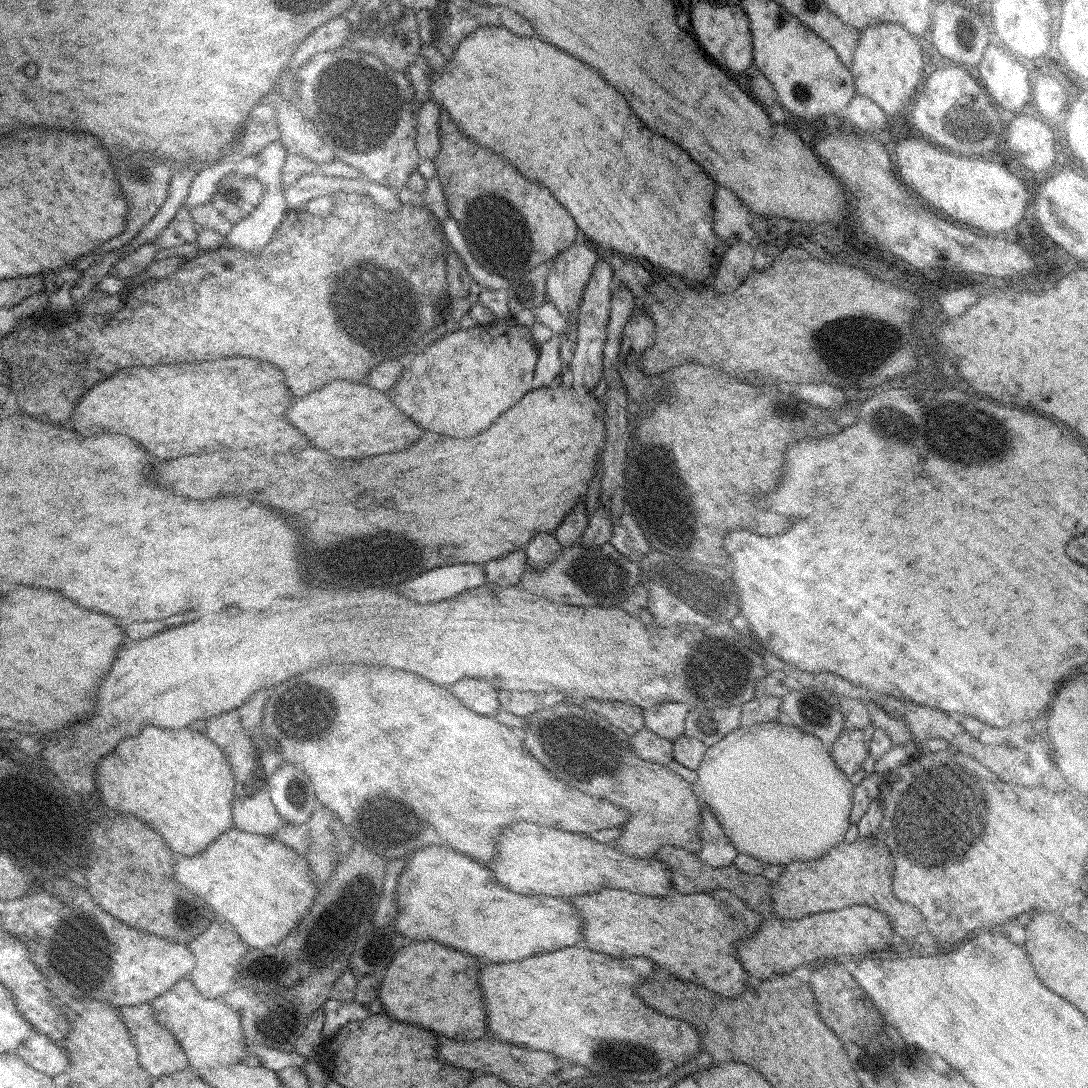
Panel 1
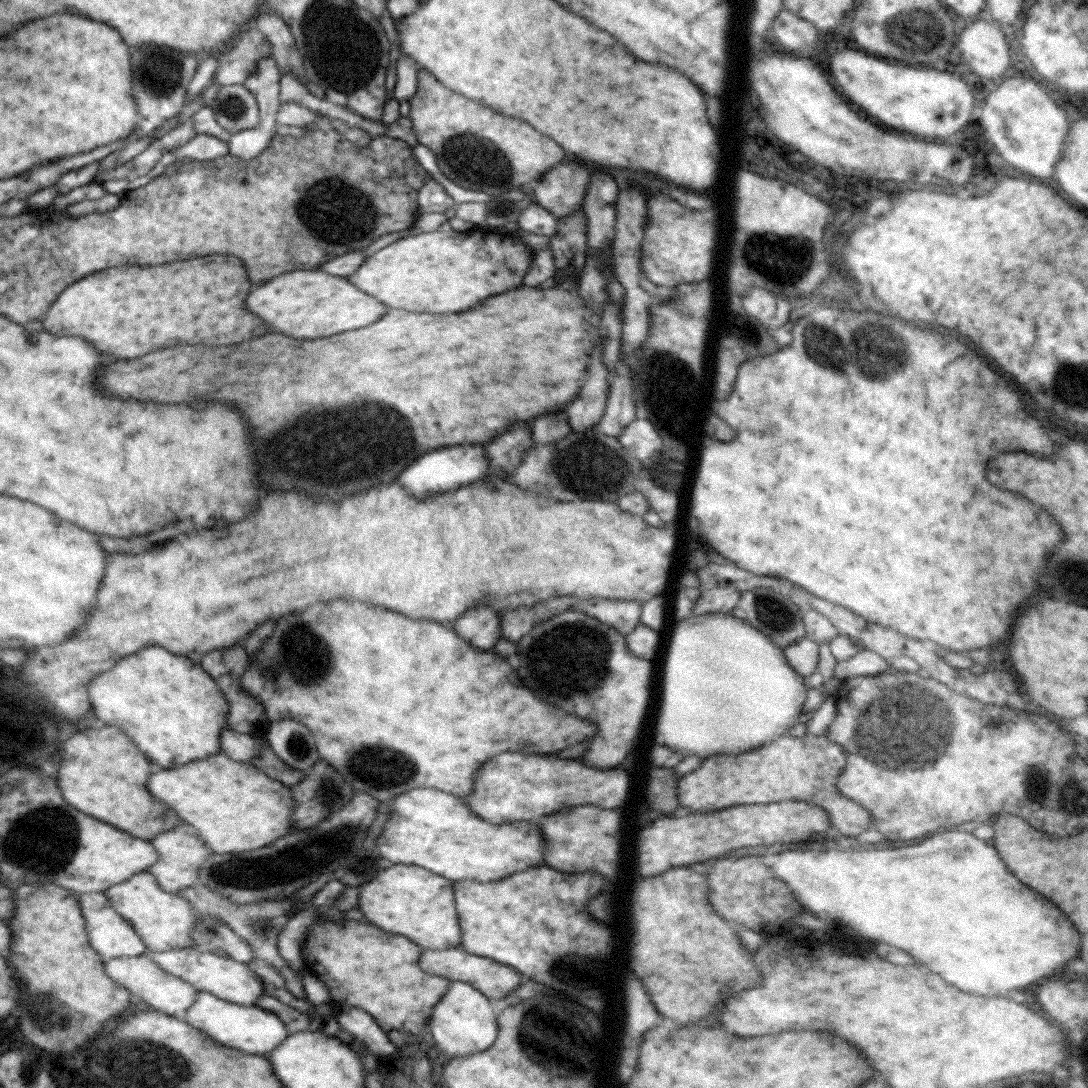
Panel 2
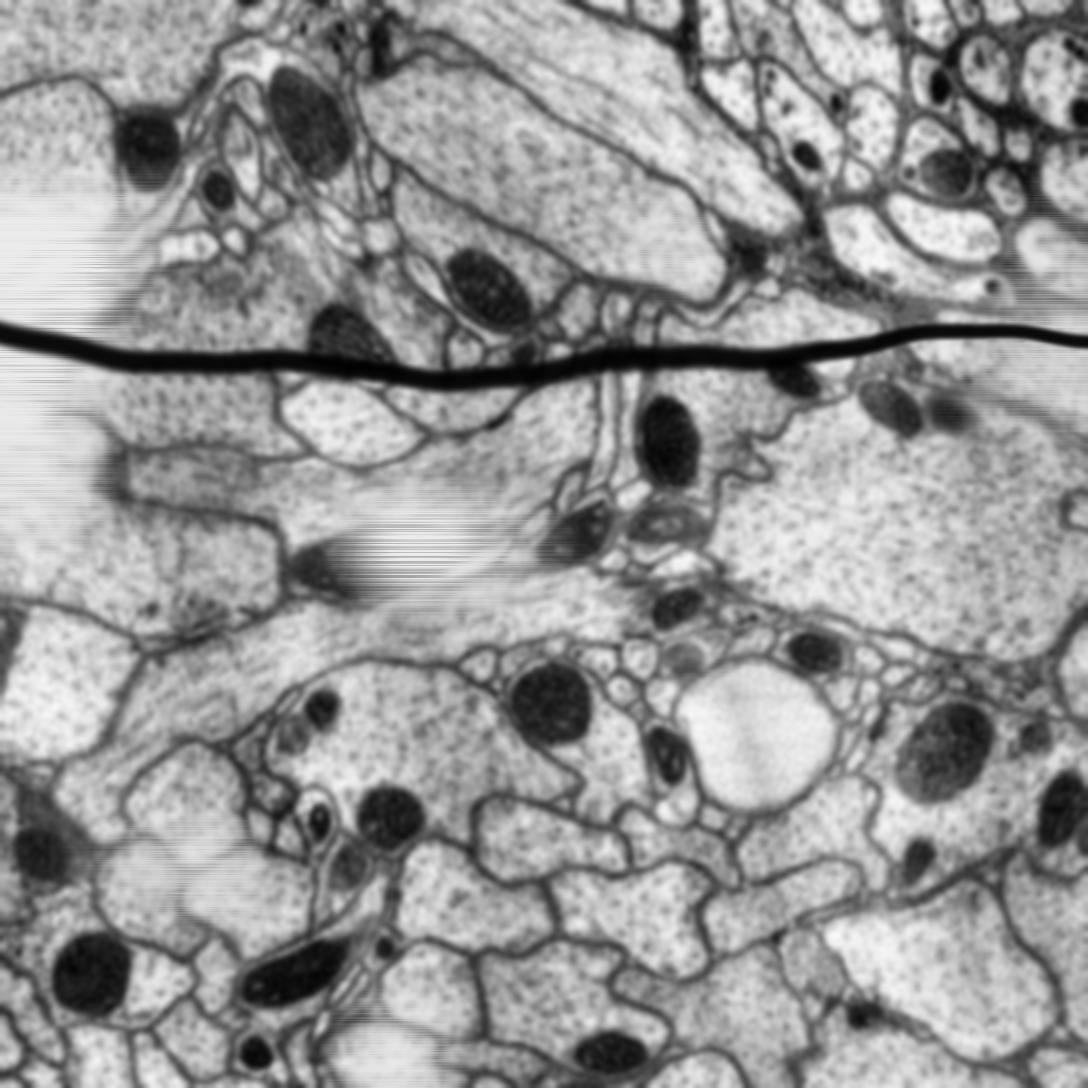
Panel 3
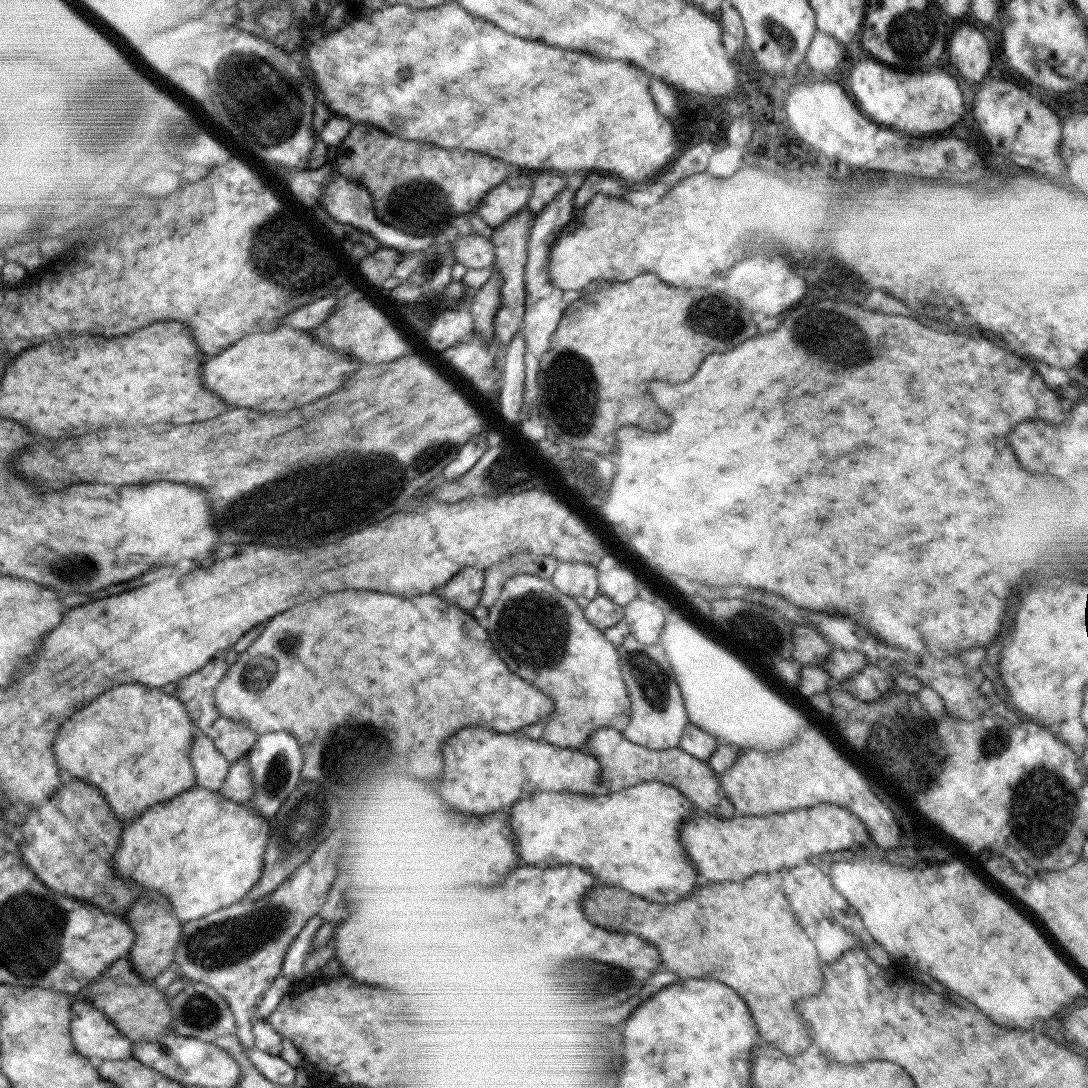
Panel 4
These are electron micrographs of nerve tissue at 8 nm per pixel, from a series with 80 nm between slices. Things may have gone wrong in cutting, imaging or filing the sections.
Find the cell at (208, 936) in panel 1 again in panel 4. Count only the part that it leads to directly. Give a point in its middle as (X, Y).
(160, 935)

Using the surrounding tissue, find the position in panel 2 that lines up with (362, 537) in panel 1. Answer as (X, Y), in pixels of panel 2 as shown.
(340, 417)

